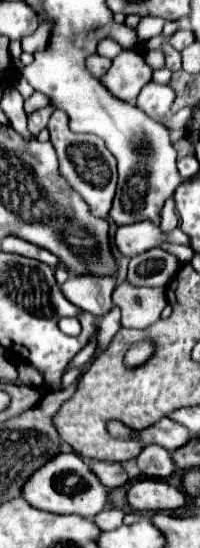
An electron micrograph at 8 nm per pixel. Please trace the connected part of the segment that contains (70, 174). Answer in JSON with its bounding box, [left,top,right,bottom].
[47,110,117,218]

